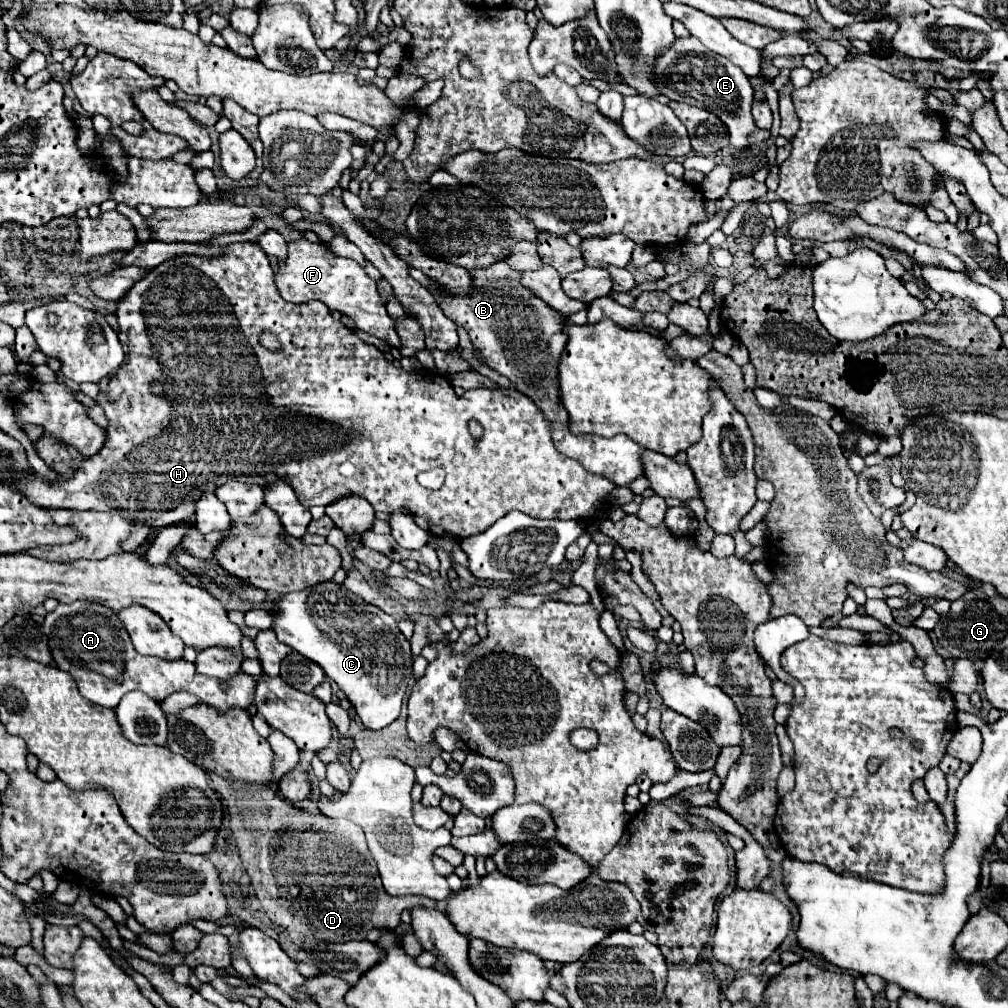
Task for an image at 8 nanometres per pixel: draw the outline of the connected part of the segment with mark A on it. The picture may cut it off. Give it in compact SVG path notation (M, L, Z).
M75 601L69 605L59 603L57 609L45 617L45 627L49 629L49 645L55 665L61 671L71 673L79 685L79 693L99 707L115 709L121 697L129 691L143 691L155 701L163 701L175 691L187 691L199 695L201 703L215 707L219 713L225 713L231 707L241 707L245 711L251 707L255 693L253 677L237 675L229 679L229 687L223 691L217 679L197 673L195 665L185 659L167 661L139 655L115 611L105 605L93 601Z

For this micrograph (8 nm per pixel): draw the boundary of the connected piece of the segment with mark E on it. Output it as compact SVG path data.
M677 37L675 43L665 49L661 57L657 57L657 65L653 65L653 77L657 77L661 95L669 97L671 101L685 101L701 109L709 109L729 127L731 145L735 149L747 147L749 133L757 131L757 125L751 117L753 87L747 75L729 59L705 49L705 45L701 45L701 41L695 37Z

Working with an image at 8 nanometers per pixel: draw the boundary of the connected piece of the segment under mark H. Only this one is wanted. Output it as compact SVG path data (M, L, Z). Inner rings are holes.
M233 243L229 245L229 253L225 257L193 257L193 255L181 255L173 257L169 261L163 261L161 265L147 271L143 279L139 279L123 299L119 299L117 305L121 305L121 321L119 323L119 339L123 341L125 349L125 361L119 367L119 371L109 379L107 383L107 401L113 405L113 415L109 415L109 425L105 429L105 445L101 453L95 453L93 457L87 457L77 465L73 477L57 477L55 481L45 481L41 475L33 473L33 477L25 477L21 485L15 485L19 493L23 493L33 505L45 507L45 509L71 509L71 511L119 511L121 517L133 523L149 525L153 529L177 525L177 523L193 523L195 513L195 501L205 491L215 491L215 479L217 475L227 475L243 483L255 483L255 485L269 485L275 479L287 481L293 489L297 499L303 507L313 505L331 505L333 501L347 497L347 495L359 495L367 499L375 511L393 513L395 509L407 509L411 515L421 515L429 523L429 531L435 537L447 537L449 533L457 539L465 539L477 533L483 533L489 529L499 517L503 517L509 511L521 511L529 517L537 519L573 519L581 523L595 521L597 509L601 509L607 503L607 497L611 489L615 487L609 479L589 473L581 467L581 463L561 455L549 433L549 425L535 407L531 399L517 393L511 387L497 387L497 389L471 389L463 397L457 397L453 393L453 387L449 379L445 379L439 373L421 369L407 373L401 367L395 367L385 359L385 355L361 341L351 329L347 329L341 321L335 321L329 313L329 309L321 301L309 301L309 303L287 303L277 287L275 287L275 273L271 269L269 257L257 243ZM263 331L271 331L279 337L283 343L283 349L279 353L273 353L265 349L257 337ZM469 419L477 419L485 433L483 439L473 441L467 423ZM435 467L443 467L447 477L439 491L425 489L417 483L417 475Z

